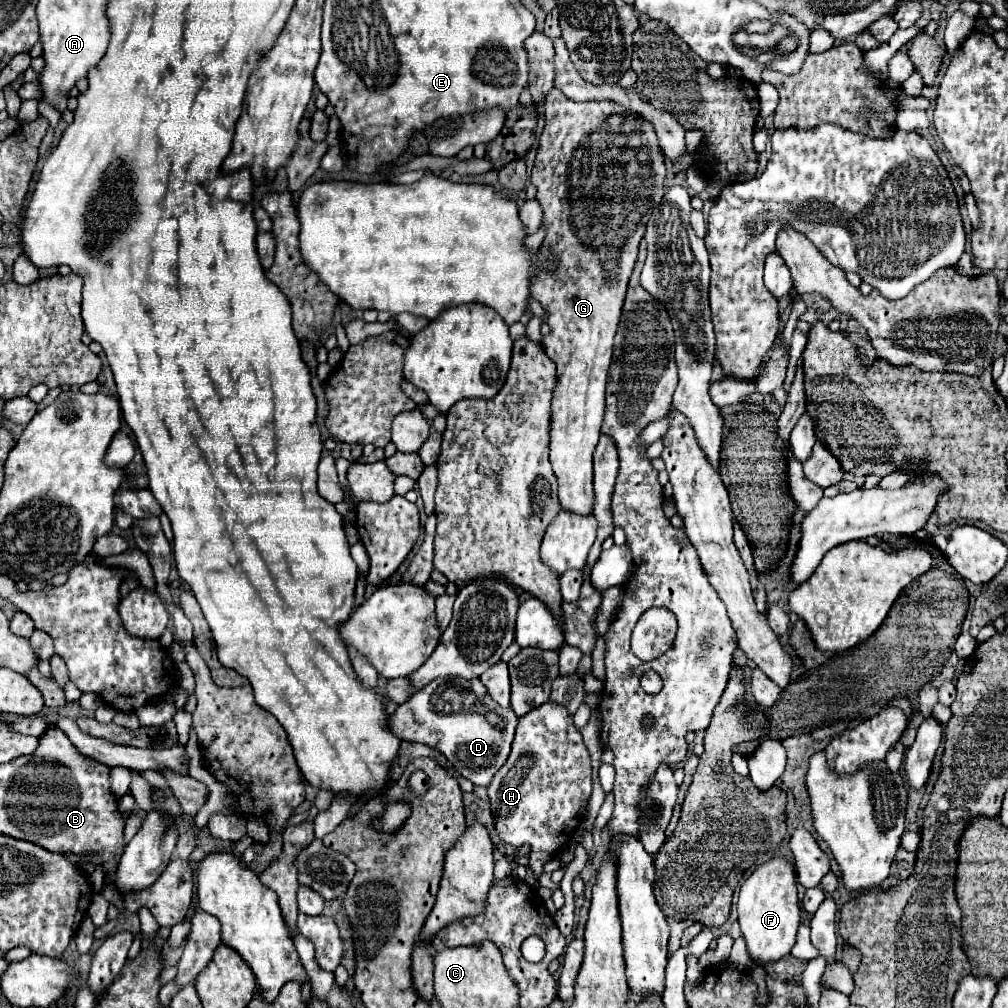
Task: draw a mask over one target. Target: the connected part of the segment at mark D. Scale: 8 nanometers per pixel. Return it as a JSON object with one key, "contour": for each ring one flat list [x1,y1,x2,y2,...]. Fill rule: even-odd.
{"contour":[[455,676,455,678,437,678,429,682,421,692,417,692,405,704,401,704,389,720,391,720,391,730,397,736,403,736,403,740,407,742,419,742,419,744,439,750,463,774,463,778,471,780,475,786,487,786,493,774,505,764,511,752,511,742,515,736,519,718,515,716,511,708,501,708,489,696,487,688,483,686,479,678,465,680,465,678]]}

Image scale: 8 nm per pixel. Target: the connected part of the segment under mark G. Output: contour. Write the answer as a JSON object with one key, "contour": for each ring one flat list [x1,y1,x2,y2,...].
{"contour":[[557,88,547,94,545,128,539,138,531,182,537,186,537,200,545,212,543,226,547,228,547,236,541,252,553,254,559,268,557,272,539,274,531,284,531,294,549,314,547,324,551,326,551,334,543,338,541,346,557,366,549,420,549,460,559,482,561,506,571,512,581,512,581,516,593,510,593,448,601,434,613,336,647,220,651,218,651,210,655,210,665,196,665,174,665,156,655,128,641,114,611,100,575,102,563,92,557,92]]}

